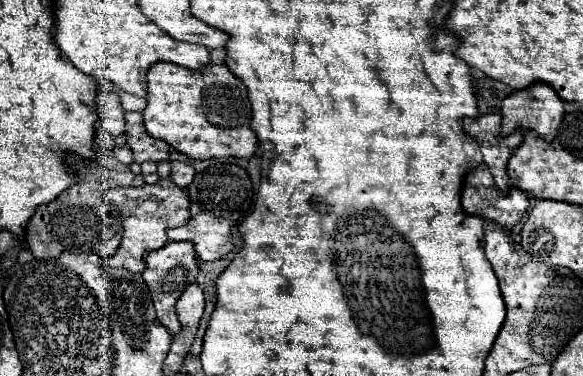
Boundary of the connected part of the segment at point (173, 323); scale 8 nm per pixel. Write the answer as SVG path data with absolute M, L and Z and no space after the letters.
M184 240L184 242L168 242L164 248L150 252L148 258L146 258L146 270L144 270L142 278L146 280L146 284L148 284L148 288L150 288L158 322L164 324L164 326L166 326L170 332L174 332L174 334L180 332L180 320L178 320L178 316L176 316L174 304L176 304L176 300L180 298L180 294L182 294L192 282L196 282L198 272L200 272L198 266L200 266L198 254L196 254L194 242L190 242L190 240Z

